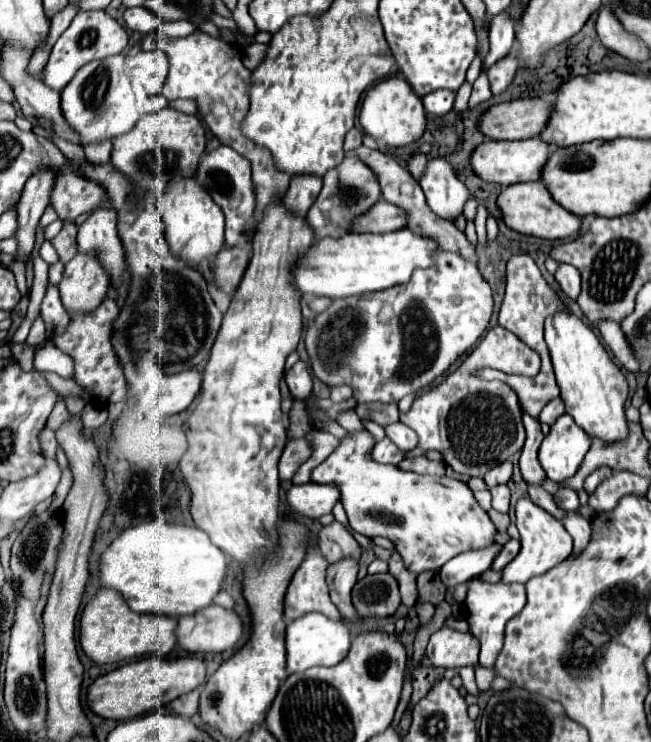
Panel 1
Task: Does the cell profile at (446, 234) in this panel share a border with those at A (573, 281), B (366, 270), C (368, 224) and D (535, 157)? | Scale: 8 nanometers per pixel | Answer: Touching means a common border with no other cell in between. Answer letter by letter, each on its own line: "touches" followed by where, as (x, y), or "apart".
A: apart
B: touches (423, 236)
C: touches (399, 208)
D: apart

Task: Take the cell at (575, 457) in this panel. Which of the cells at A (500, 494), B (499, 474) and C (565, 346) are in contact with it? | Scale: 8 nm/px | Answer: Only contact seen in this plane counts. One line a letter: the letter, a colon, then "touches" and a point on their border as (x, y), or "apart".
A: apart
B: apart
C: touches (577, 424)

